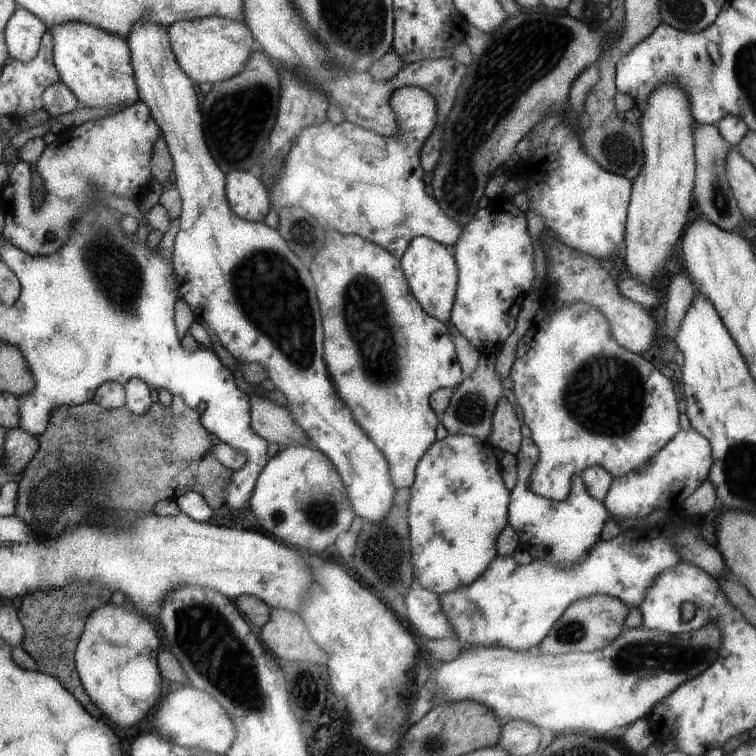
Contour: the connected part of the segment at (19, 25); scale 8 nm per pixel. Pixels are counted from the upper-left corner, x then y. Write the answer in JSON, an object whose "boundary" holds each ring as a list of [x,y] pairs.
{"boundary":[[[20,7],[7,26],[7,44],[13,60],[30,62],[39,54],[47,25],[39,16]]]}

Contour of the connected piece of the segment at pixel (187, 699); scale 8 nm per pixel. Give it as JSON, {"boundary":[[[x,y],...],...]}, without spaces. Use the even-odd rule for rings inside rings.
{"boundary":[[[190,686],[170,692],[160,702],[160,708],[156,708],[150,726],[156,728],[156,732],[163,732],[168,740],[176,740],[176,744],[186,748],[202,748],[220,755],[227,752],[236,738],[235,722],[227,709],[211,693]]]}

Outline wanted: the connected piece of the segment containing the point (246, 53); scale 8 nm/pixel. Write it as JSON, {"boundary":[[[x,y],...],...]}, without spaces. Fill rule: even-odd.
{"boundary":[[[224,17],[177,19],[168,29],[179,65],[196,82],[220,82],[243,71],[256,48],[254,33],[242,20]]]}

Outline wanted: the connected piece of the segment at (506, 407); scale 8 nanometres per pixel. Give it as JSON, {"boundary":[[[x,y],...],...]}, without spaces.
{"boundary":[[[505,393],[496,404],[492,420],[494,430],[490,434],[490,443],[501,452],[508,452],[516,456],[522,446],[522,434],[520,434],[520,420],[516,416],[516,410],[512,406],[508,393]]]}

